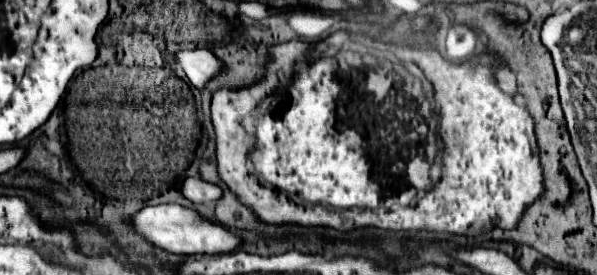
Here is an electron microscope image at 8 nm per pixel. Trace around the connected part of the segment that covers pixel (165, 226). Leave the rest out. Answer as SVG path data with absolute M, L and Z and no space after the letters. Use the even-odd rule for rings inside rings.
M160 204L154 208L144 208L134 214L132 222L144 238L172 254L226 254L242 246L242 238L238 238L226 226L210 222L196 210L180 204Z

